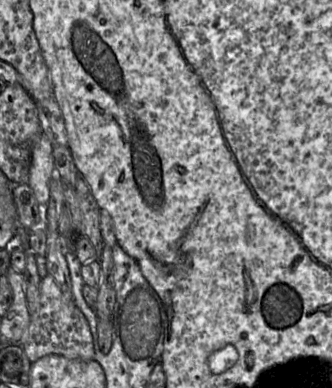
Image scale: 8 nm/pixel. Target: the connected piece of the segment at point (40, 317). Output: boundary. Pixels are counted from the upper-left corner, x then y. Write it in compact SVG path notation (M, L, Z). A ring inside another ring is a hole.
M50 274L41 278L38 307L30 316L29 326L21 344L32 363L48 354L62 355L70 359L94 360L93 337L87 319L73 300L64 298Z

